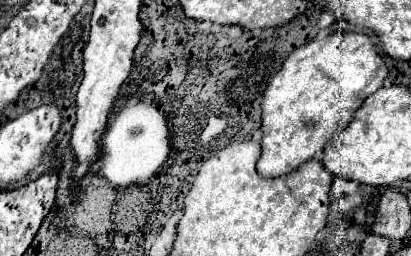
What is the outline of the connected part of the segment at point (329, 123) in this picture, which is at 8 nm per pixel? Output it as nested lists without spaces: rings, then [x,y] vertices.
[[[355,32],[329,34],[323,40],[295,48],[283,62],[281,70],[273,74],[261,98],[263,138],[261,138],[261,158],[257,162],[259,176],[279,178],[297,170],[297,166],[301,166],[303,162],[317,158],[325,148],[325,144],[329,142],[331,134],[337,134],[351,122],[355,110],[359,110],[359,106],[369,94],[373,94],[383,86],[387,74],[389,72],[383,58],[377,54],[367,34],[355,34]]]

